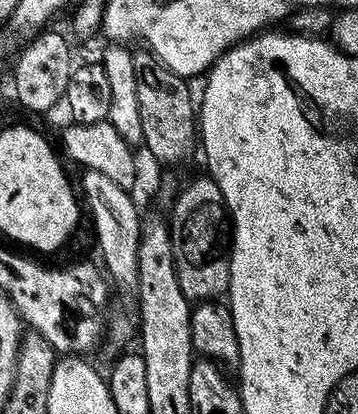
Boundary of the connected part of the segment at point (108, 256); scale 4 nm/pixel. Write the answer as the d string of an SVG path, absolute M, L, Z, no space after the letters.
M84 169L80 185L84 188L84 193L88 201L88 205L94 217L94 227L98 237L98 245L102 253L102 260L105 272L109 278L122 289L123 293L128 297L133 296L138 285L138 269L137 269L137 249L140 246L140 231L142 228L142 217L138 215L138 209L130 197L132 196L127 190L118 187L118 183L112 182L110 179L100 177L98 171L93 169Z

